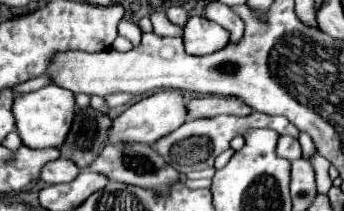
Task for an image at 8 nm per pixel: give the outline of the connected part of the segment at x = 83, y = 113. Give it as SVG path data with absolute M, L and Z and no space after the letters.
M77 108L73 126L61 146L61 156L75 162L79 168L87 168L105 148L107 130L111 118L97 110Z

